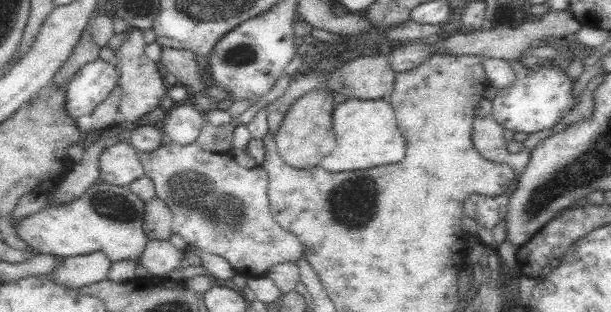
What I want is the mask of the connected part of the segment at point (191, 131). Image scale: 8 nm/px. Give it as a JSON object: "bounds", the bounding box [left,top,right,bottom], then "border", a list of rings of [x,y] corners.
{"bounds":[158,102,205,146],"border":[[[182,102],[173,110],[169,110],[167,117],[158,124],[158,127],[175,143],[186,146],[197,140],[205,121],[205,114],[194,105]]]}

